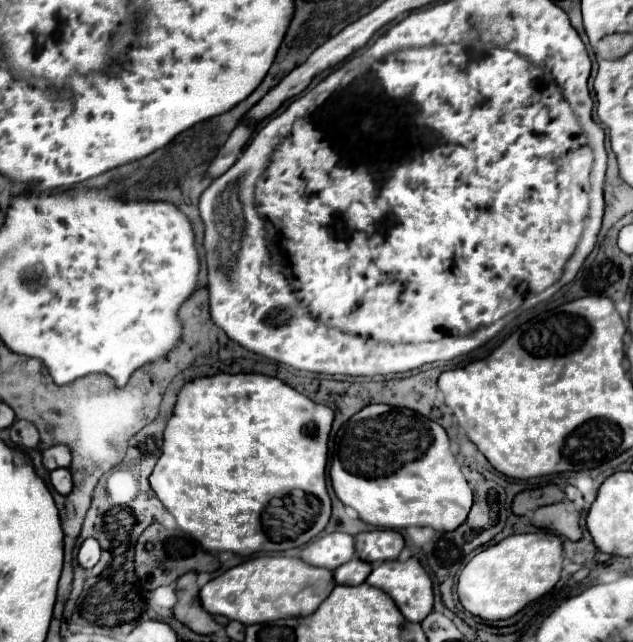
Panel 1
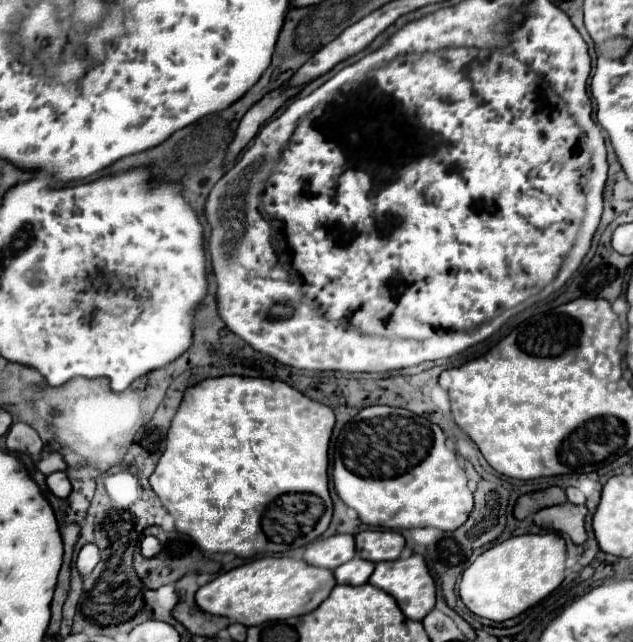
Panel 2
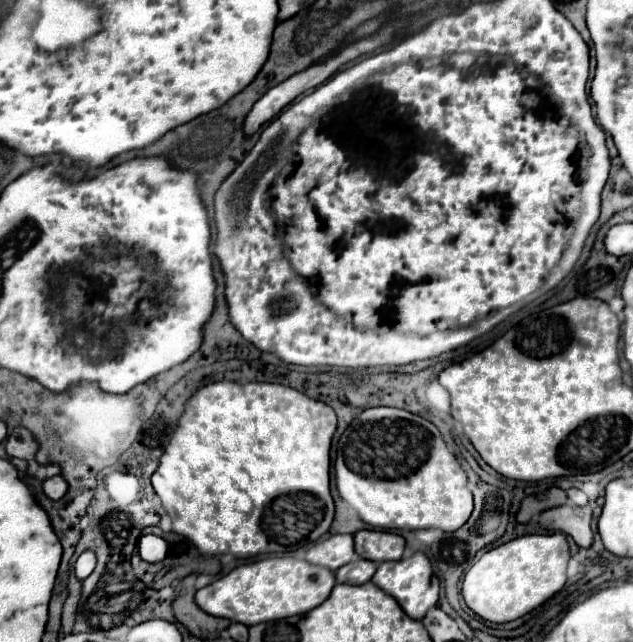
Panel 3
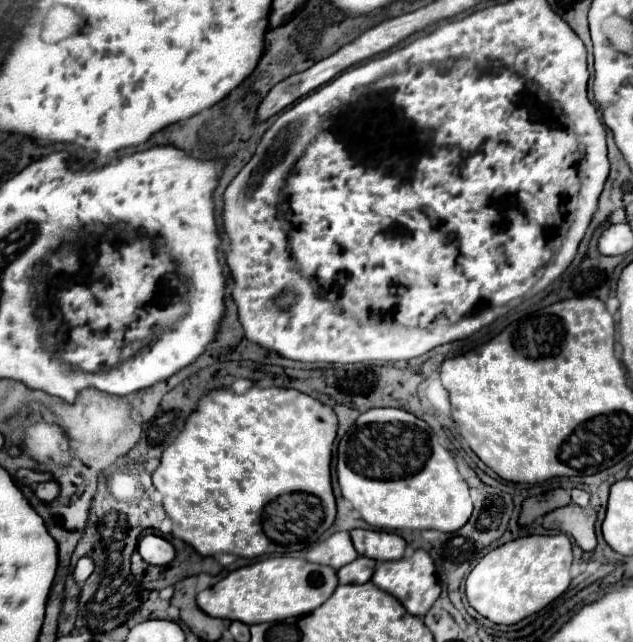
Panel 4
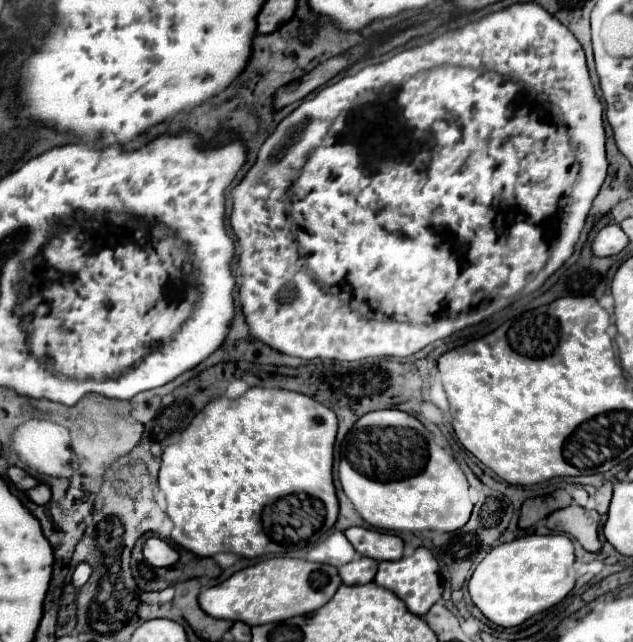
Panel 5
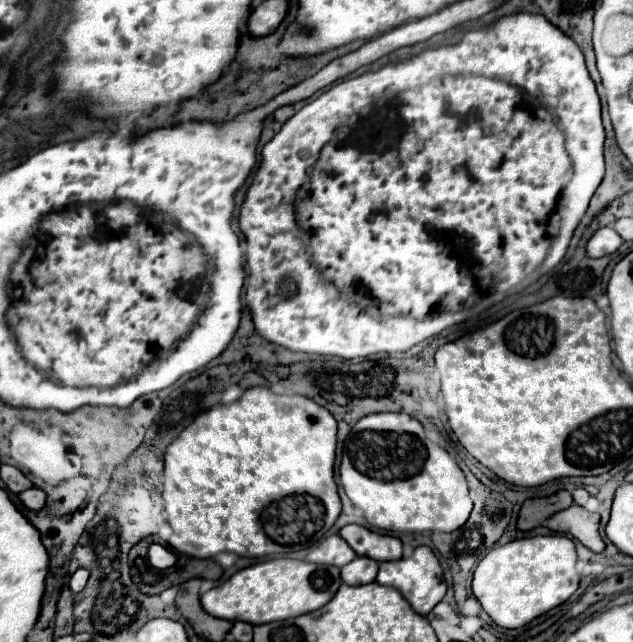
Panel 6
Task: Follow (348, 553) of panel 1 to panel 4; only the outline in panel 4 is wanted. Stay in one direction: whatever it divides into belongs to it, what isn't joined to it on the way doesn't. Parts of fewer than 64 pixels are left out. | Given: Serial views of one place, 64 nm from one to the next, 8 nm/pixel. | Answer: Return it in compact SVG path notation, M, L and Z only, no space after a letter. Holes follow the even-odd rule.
M334 532L324 542L310 546L310 550L306 552L306 560L332 566L334 570L342 568L344 564L350 564L356 556L358 554L354 552L354 546L350 544L348 532Z

